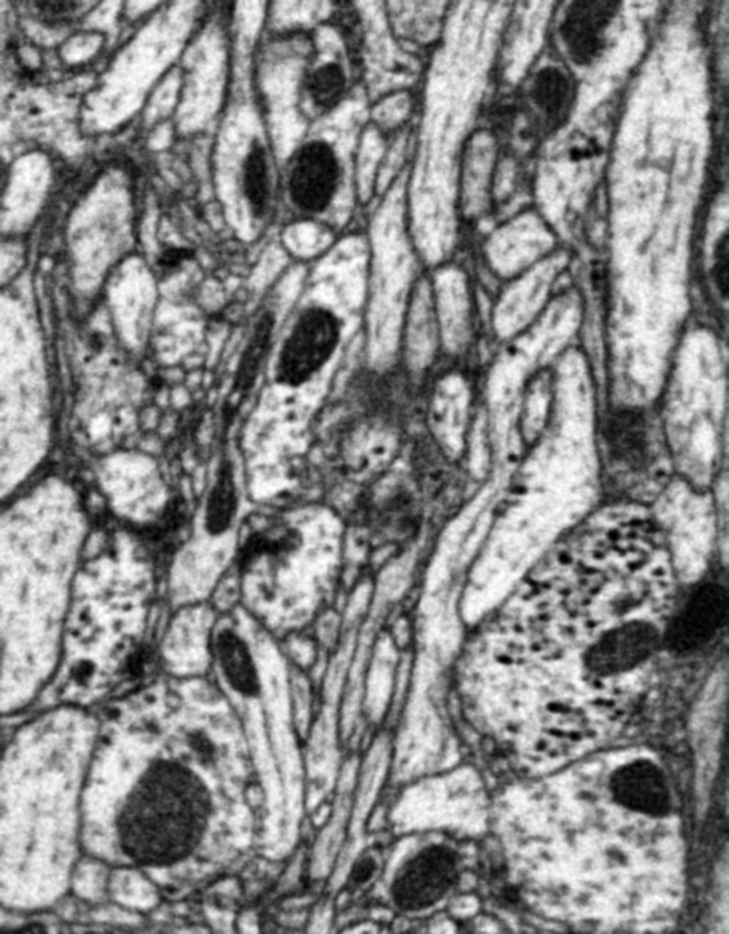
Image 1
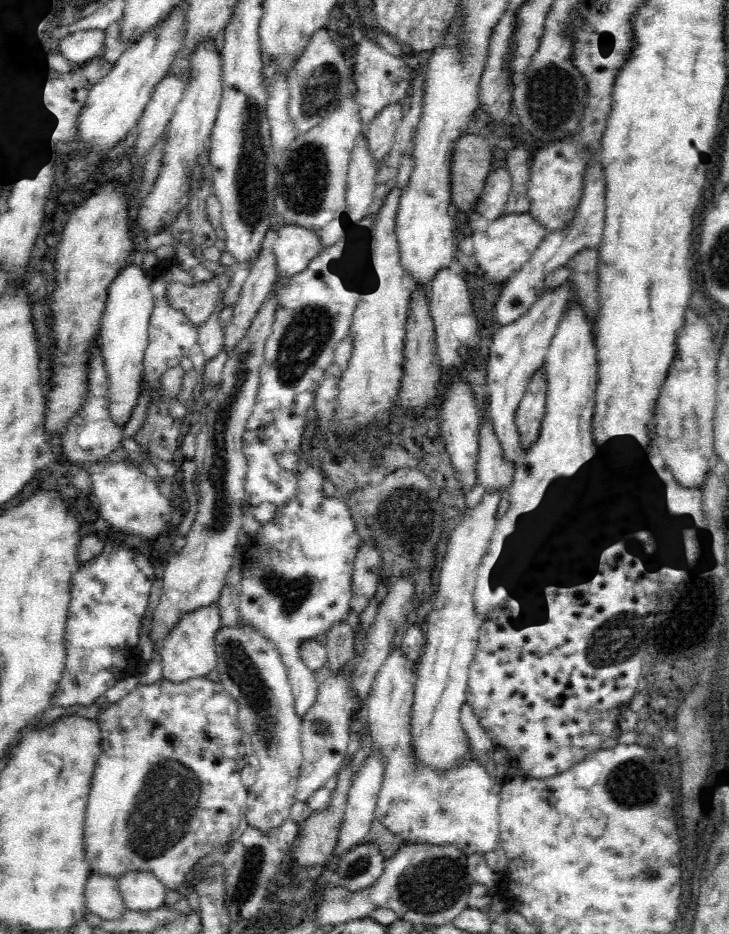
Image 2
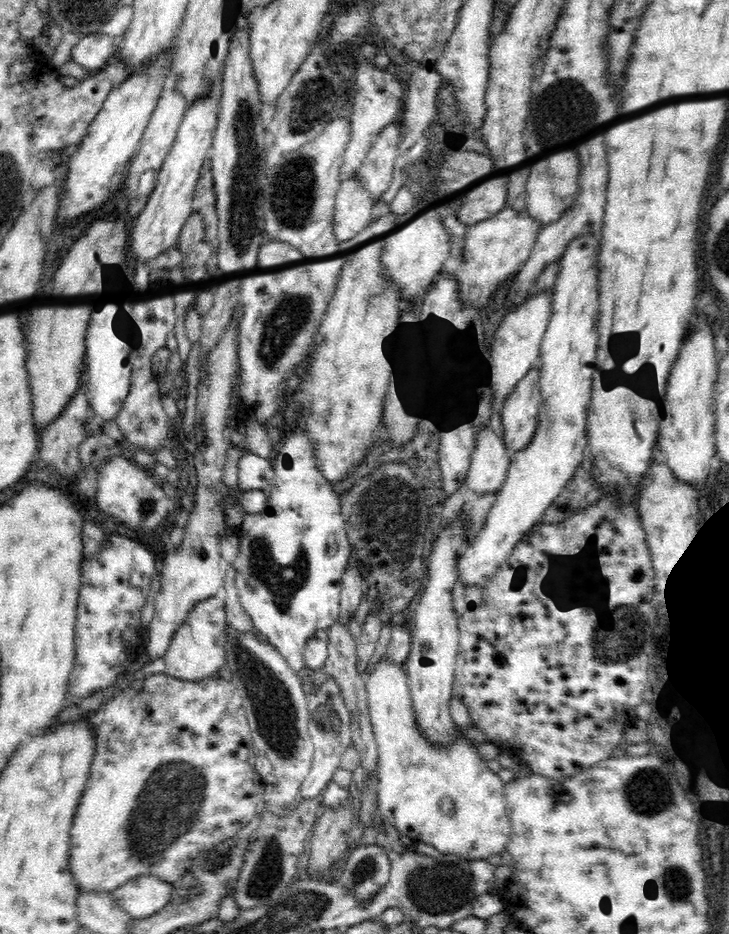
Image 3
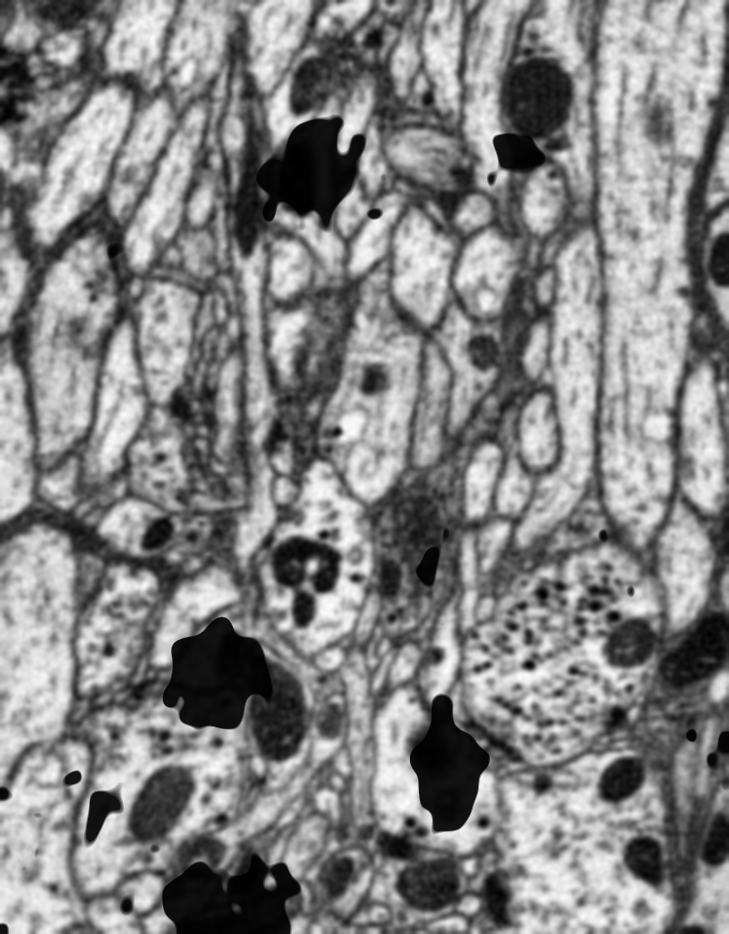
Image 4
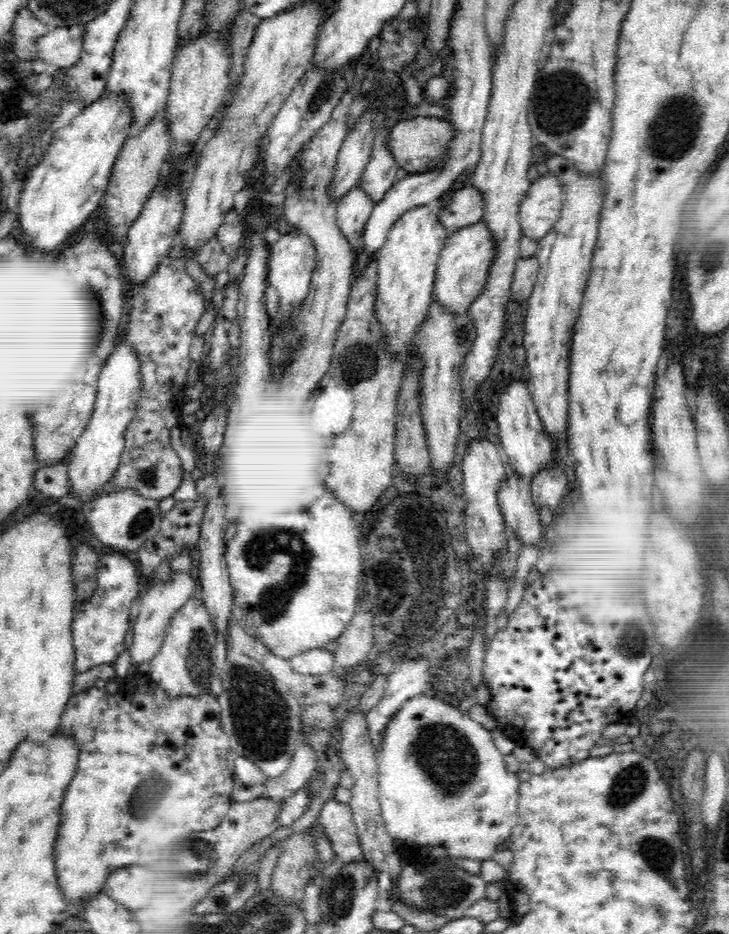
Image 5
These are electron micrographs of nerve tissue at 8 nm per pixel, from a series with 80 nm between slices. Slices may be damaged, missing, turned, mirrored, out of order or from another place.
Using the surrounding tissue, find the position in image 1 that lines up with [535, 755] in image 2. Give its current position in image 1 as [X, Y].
[528, 750]

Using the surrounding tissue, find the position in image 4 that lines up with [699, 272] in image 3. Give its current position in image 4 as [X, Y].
[695, 281]

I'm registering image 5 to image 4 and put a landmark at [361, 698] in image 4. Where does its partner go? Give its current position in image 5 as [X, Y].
[357, 704]

